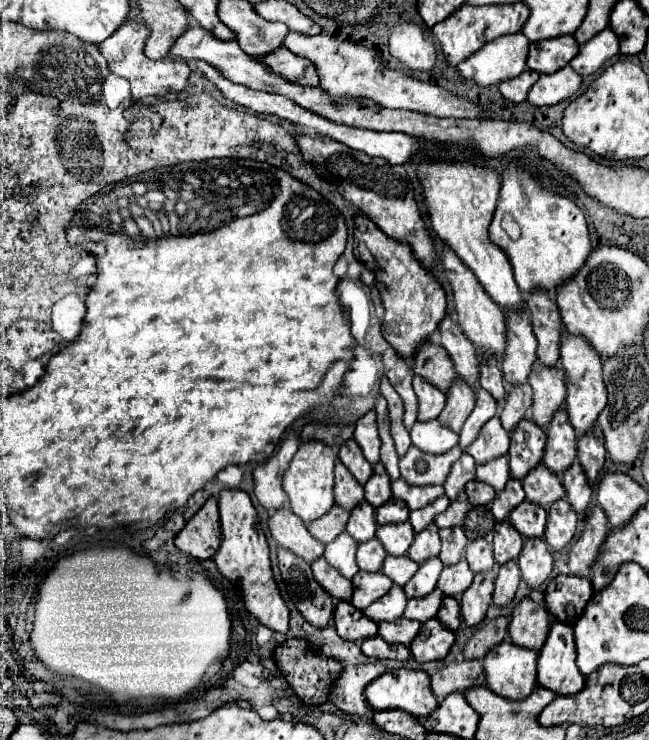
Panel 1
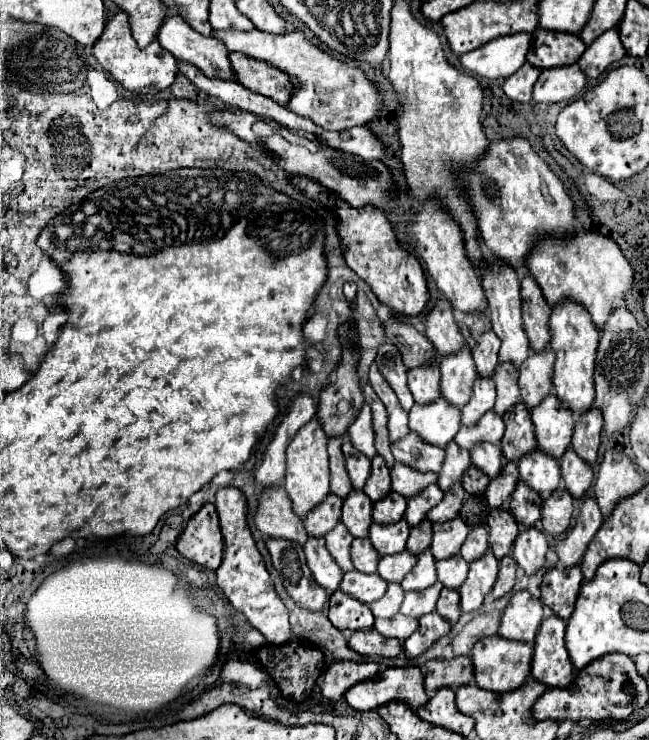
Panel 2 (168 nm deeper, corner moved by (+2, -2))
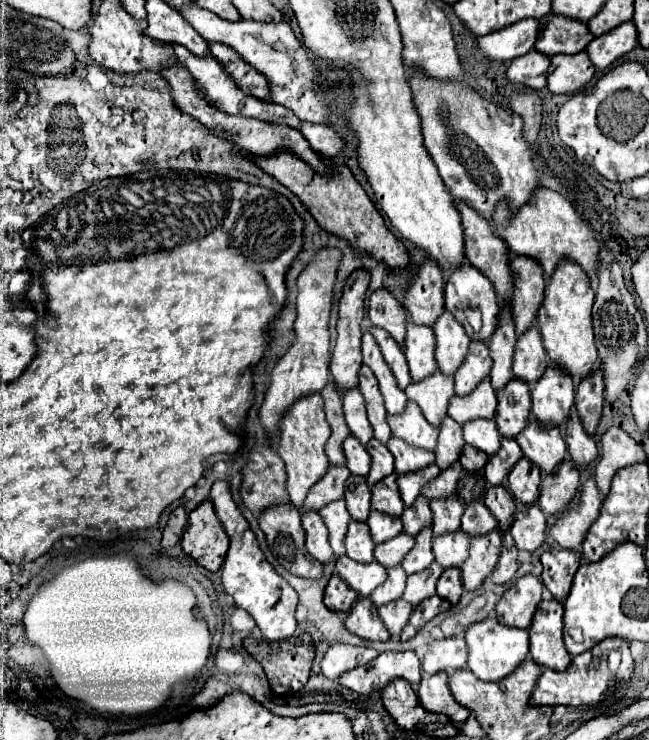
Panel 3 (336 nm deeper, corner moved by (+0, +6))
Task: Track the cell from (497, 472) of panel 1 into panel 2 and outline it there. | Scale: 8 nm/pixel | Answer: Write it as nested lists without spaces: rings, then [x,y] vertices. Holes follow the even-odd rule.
[[[490,442],[482,446],[474,446],[474,450],[470,450],[470,458],[472,458],[472,464],[480,468],[488,478],[496,478],[500,474],[500,468],[502,468],[500,446],[494,446]]]

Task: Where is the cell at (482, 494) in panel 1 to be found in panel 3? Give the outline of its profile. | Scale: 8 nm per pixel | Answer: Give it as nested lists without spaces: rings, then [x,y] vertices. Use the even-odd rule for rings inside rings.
[[[464,446],[462,450],[462,456],[460,456],[460,464],[466,472],[478,472],[478,470],[484,470],[484,464],[488,462],[488,456],[472,446]]]

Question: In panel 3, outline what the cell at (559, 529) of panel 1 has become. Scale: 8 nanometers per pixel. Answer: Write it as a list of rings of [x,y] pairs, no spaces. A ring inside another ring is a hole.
[[[564,462],[560,470],[542,478],[538,506],[544,514],[560,514],[576,494],[580,472],[572,466],[572,462]]]

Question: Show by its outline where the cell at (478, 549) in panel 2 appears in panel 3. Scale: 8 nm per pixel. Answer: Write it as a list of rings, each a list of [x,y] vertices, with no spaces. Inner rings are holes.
[[[470,502],[462,518],[462,532],[466,536],[484,536],[498,526],[496,518],[486,510],[482,502]]]

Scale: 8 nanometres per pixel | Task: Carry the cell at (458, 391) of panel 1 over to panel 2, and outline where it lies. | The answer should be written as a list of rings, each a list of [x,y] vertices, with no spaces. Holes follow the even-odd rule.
[[[462,346],[458,352],[444,356],[440,360],[440,374],[442,374],[440,394],[452,406],[462,408],[468,402],[474,380],[478,376],[474,360],[470,358],[470,348]]]

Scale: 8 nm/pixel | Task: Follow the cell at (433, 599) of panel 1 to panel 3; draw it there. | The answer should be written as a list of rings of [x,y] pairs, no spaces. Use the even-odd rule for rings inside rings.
[[[432,562],[432,566],[428,566],[428,570],[408,576],[406,590],[404,590],[402,598],[408,600],[412,606],[418,606],[422,600],[432,598],[436,594],[436,582],[438,582],[440,574],[442,574],[440,564]]]

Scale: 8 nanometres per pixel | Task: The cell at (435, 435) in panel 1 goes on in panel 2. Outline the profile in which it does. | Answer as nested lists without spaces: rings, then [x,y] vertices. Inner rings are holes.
[[[442,396],[438,402],[430,402],[430,406],[414,404],[408,412],[408,418],[410,430],[418,432],[424,442],[440,448],[452,442],[460,430],[460,410],[450,406]]]

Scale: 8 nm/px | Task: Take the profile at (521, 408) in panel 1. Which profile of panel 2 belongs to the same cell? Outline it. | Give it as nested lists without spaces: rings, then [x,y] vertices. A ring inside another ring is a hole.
[[[498,364],[498,370],[494,372],[494,382],[496,382],[494,412],[498,416],[504,416],[506,410],[510,410],[514,404],[522,402],[520,390],[518,390],[518,368]]]

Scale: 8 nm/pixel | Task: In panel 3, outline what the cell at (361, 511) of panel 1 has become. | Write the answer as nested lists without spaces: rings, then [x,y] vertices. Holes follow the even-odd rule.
[[[350,476],[346,482],[346,508],[358,522],[366,522],[370,514],[370,488],[364,476]]]

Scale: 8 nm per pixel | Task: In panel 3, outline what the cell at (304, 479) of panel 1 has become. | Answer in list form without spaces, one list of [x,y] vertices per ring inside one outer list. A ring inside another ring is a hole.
[[[320,394],[314,396],[306,396],[300,398],[284,416],[282,420],[282,432],[280,432],[280,442],[278,442],[278,454],[282,456],[284,464],[286,464],[286,488],[290,494],[290,500],[296,508],[302,506],[308,490],[324,478],[324,474],[328,472],[328,458],[324,452],[324,446],[328,442],[330,436],[330,424],[326,420],[324,414],[324,398]]]

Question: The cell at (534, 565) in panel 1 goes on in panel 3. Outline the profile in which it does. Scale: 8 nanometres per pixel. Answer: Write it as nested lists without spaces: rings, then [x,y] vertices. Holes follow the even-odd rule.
[[[518,504],[510,534],[518,550],[534,552],[536,548],[540,548],[546,540],[546,518],[540,506],[538,504],[532,504],[532,506]]]

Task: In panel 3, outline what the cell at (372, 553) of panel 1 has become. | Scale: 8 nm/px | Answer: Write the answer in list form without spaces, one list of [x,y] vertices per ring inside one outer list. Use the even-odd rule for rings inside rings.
[[[352,520],[346,534],[346,556],[356,562],[372,562],[374,560],[374,542],[370,536],[370,528],[364,522]]]

